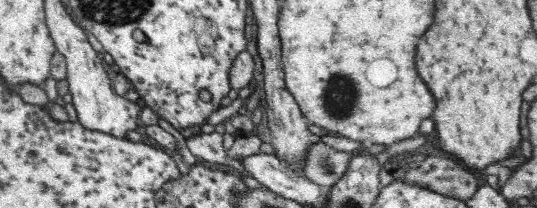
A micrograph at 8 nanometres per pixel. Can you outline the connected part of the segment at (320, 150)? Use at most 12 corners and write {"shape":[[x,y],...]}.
{"shape":[[322,141],[311,145],[303,177],[333,187],[348,171],[352,154]]}

